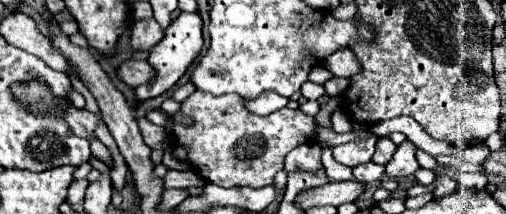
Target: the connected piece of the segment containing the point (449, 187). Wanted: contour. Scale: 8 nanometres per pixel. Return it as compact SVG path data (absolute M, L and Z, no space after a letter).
M436 176L437 186L434 190L434 196L436 198L442 198L455 192L455 189L459 187L458 183L452 178L447 176Z

